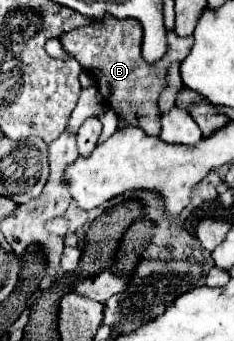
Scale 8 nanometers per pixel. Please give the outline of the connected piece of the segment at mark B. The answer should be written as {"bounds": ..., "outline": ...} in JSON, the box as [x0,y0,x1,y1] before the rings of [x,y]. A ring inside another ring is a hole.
{"bounds":[59,16,193,136],"outline":[[[105,16],[103,20],[95,20],[87,26],[61,34],[59,42],[61,42],[63,50],[83,66],[83,70],[87,70],[95,76],[101,96],[115,110],[119,120],[123,120],[127,126],[141,128],[147,136],[157,136],[159,134],[157,100],[165,88],[167,68],[175,60],[181,62],[193,46],[191,36],[179,38],[175,32],[169,32],[167,36],[169,36],[169,50],[165,54],[165,64],[159,64],[159,68],[147,66],[141,58],[143,30],[141,30],[139,22],[135,22],[135,18],[117,20],[117,18]]]}

